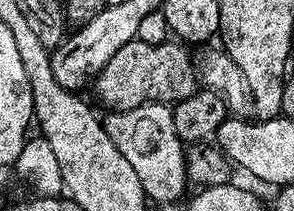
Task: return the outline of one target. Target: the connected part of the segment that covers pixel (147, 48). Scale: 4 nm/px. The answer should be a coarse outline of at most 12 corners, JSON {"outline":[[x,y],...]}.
{"outline":[[175,40],[117,48],[93,79],[112,111],[180,102],[197,62]]}

